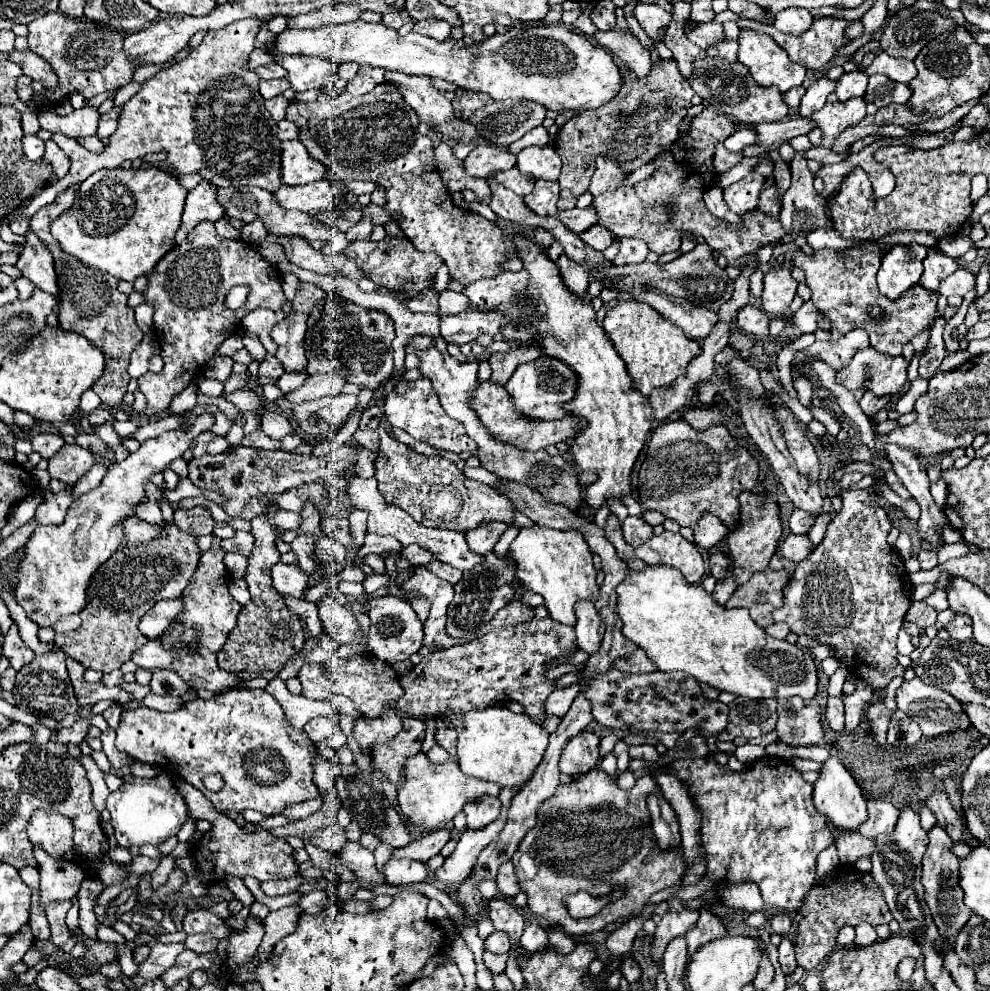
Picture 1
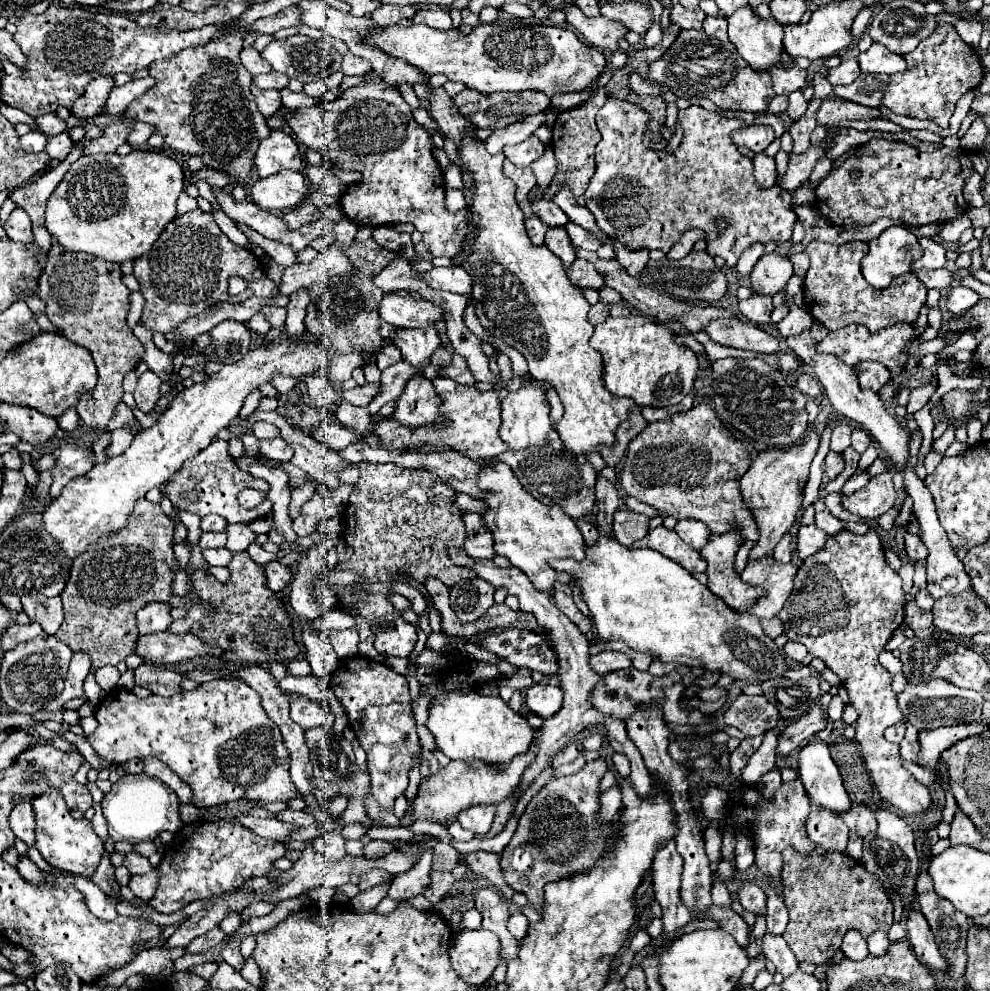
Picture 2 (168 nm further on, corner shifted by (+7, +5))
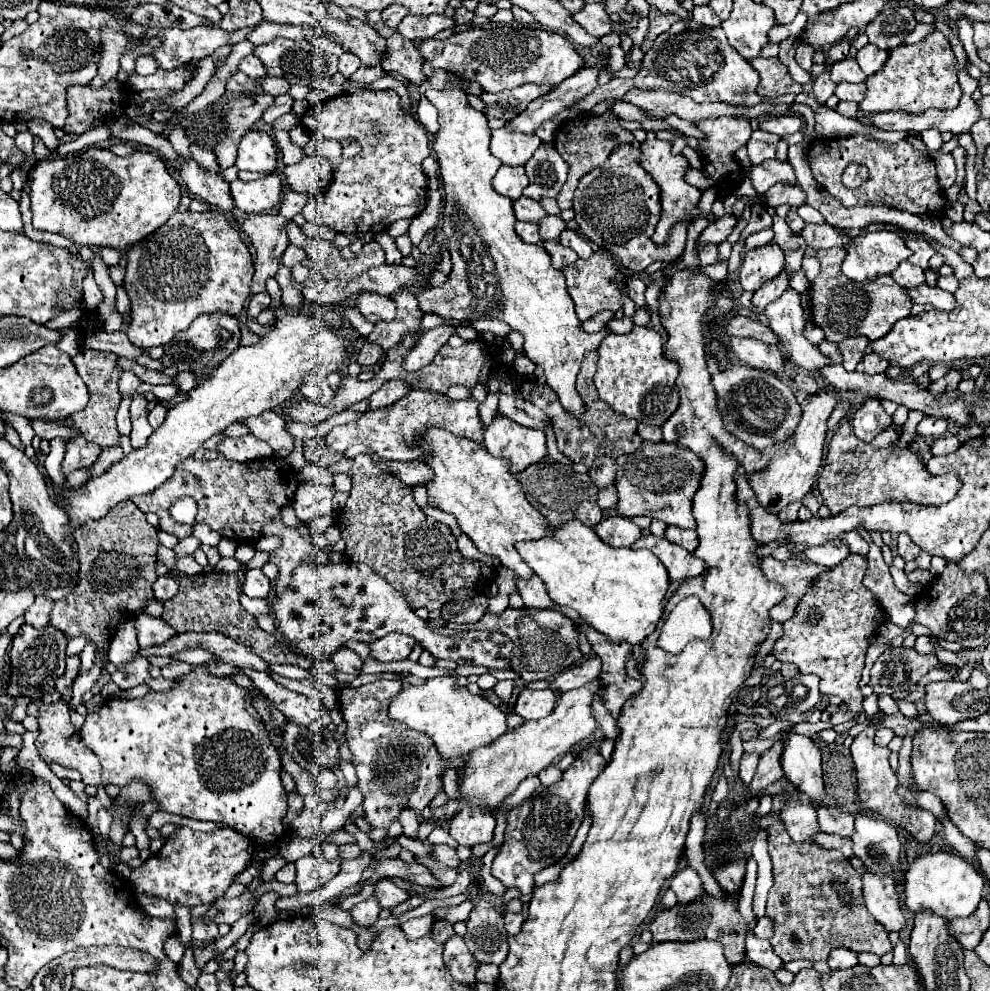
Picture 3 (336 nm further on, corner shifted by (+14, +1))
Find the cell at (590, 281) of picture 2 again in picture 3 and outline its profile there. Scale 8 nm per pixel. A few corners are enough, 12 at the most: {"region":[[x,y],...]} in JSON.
{"region":[[543,242],[553,266],[561,270],[577,260],[577,254],[559,242]]}

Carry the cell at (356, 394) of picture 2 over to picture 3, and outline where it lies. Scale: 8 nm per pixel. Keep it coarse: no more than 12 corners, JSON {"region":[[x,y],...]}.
{"region":[[389,380],[369,398],[371,408],[385,408],[409,394],[411,384]]}

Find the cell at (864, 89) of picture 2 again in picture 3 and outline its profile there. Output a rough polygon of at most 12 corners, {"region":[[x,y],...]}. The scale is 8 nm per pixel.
{"region":[[837,84],[839,100],[861,102],[865,84]]}

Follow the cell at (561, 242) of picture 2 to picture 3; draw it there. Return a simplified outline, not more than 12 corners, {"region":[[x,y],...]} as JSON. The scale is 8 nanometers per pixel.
{"region":[[557,214],[539,220],[541,240],[557,240],[567,228]]}

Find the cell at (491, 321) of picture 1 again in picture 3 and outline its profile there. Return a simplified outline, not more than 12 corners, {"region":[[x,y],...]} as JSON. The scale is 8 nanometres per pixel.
{"region":[[363,292],[357,308],[369,322],[395,318],[389,296]]}

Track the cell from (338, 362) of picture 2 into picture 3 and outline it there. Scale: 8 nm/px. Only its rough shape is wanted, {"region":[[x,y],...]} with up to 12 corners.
{"region":[[365,342],[357,362],[369,370],[381,358],[383,350],[377,344]]}

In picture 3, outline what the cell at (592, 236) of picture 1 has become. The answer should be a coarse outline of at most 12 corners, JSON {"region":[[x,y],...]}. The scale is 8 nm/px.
{"region":[[563,230],[559,242],[577,252],[579,258],[593,254],[587,242],[575,230]]}

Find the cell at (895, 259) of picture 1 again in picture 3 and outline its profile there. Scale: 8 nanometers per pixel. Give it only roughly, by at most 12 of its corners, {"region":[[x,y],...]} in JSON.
{"region":[[891,230],[855,236],[841,270],[855,282],[911,256]]}

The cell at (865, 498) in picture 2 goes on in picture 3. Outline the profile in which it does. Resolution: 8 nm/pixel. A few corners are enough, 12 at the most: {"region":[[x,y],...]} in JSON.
{"region":[[835,430],[817,482],[833,516],[849,506],[955,498],[911,448]]}

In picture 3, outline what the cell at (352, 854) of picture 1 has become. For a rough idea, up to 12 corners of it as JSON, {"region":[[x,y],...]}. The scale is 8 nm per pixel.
{"region":[[391,880],[377,882],[381,908],[395,908],[411,894]]}

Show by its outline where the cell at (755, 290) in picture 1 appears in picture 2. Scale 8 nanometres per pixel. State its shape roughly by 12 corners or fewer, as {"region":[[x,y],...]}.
{"region":[[762,244],[752,246],[736,264],[738,274],[750,276],[754,264],[764,254]]}

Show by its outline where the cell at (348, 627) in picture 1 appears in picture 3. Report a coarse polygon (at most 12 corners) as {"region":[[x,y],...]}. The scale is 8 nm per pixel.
{"region":[[349,648],[333,654],[339,672],[361,674],[363,660]]}

